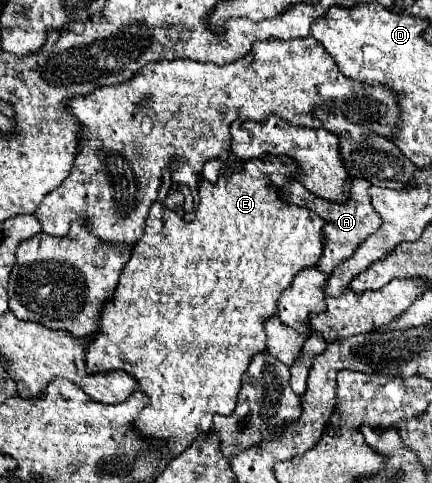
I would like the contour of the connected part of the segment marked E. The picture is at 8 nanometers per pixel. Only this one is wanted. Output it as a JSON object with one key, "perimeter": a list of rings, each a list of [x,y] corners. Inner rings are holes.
{"perimeter":[[[268,157],[264,161],[262,159],[244,161],[242,171],[232,173],[232,175],[228,173],[226,177],[220,177],[220,181],[216,185],[202,179],[202,183],[200,183],[200,203],[196,207],[194,223],[182,223],[180,217],[170,217],[172,211],[158,207],[160,201],[156,201],[152,205],[152,211],[150,211],[148,219],[146,219],[144,235],[134,245],[130,261],[122,267],[118,287],[116,287],[112,299],[106,303],[104,311],[100,313],[96,339],[92,343],[88,343],[88,347],[86,347],[86,371],[88,373],[108,373],[108,371],[120,371],[122,369],[124,373],[128,373],[128,375],[132,375],[136,379],[138,389],[148,395],[148,403],[140,411],[140,415],[136,417],[136,423],[134,423],[136,429],[134,431],[138,435],[154,441],[160,447],[160,453],[162,453],[164,459],[172,459],[172,457],[180,455],[182,451],[186,451],[196,441],[198,435],[210,431],[214,415],[230,415],[234,411],[236,399],[238,399],[238,393],[240,393],[240,387],[242,387],[242,375],[248,371],[248,365],[250,365],[252,357],[266,349],[264,319],[276,315],[278,297],[280,297],[280,293],[284,289],[288,289],[292,285],[292,279],[296,277],[296,273],[300,273],[304,267],[314,267],[318,263],[320,255],[322,255],[324,219],[314,215],[310,209],[294,207],[294,205],[284,203],[280,199],[280,195],[278,195],[276,187],[284,185],[286,181],[292,181],[294,171],[296,171],[296,165],[292,163],[292,159],[288,159],[288,157],[278,157],[278,159]],[[268,181],[272,181],[276,185],[268,187]]]}

